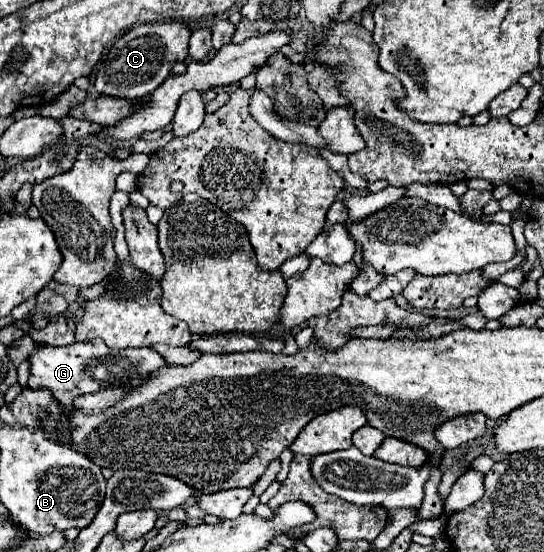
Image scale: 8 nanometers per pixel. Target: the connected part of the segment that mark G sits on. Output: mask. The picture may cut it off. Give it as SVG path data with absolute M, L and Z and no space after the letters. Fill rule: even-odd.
M101 339L85 341L85 343L71 343L67 347L39 347L29 355L31 361L31 377L29 387L45 387L53 393L53 397L65 407L73 409L73 401L79 395L95 393L101 389L113 389L113 387L139 387L141 383L147 383L155 371L165 367L165 359L151 347L139 347L139 349L109 349Z

